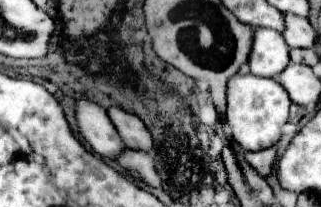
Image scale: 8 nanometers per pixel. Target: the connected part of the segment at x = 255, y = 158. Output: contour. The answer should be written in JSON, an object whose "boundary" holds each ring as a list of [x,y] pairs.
{"boundary":[[[268,147],[268,149],[262,149],[262,151],[246,151],[244,153],[244,159],[262,175],[266,177],[270,171],[272,171],[272,165],[274,165],[274,159],[276,159],[276,149],[274,147]]]}

